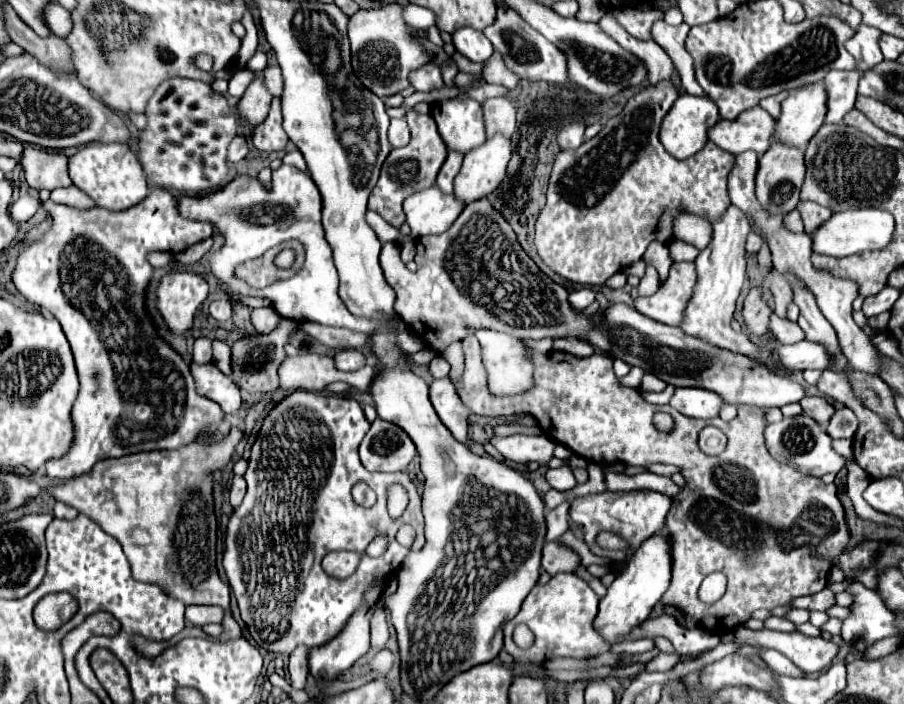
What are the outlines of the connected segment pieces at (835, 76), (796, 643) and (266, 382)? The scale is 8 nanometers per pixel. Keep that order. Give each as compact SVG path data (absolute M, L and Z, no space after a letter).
M831 71L823 79L827 85L827 97L829 97L829 111L827 111L827 123L839 125L843 117L855 107L857 97L857 83L863 73L859 71Z
M737 627L735 633L739 633L739 637L743 637L743 641L751 641L751 637L755 637L755 641L759 641L759 645L775 649L775 651L783 653L785 657L791 657L791 661L799 669L803 669L807 675L821 673L825 667L829 667L833 663L837 651L839 651L839 645L835 645L823 637L807 637L797 631L791 631L791 633L769 631L769 629L751 631L747 627Z
M281 319L271 333L259 335L257 339L253 339L253 335L247 335L247 339L237 339L231 345L231 367L233 367L231 377L233 377L233 381L239 389L245 389L251 395L269 393L269 391L279 389L277 371L279 371L283 359L287 357L285 355L285 345L289 343L289 335L291 335L293 329L295 329L293 321Z

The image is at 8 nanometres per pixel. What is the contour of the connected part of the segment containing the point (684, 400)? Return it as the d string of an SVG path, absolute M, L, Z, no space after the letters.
M685 387L685 389L675 389L669 405L677 409L681 415L691 419L713 419L719 415L725 401L719 399L717 393L711 393L707 389Z

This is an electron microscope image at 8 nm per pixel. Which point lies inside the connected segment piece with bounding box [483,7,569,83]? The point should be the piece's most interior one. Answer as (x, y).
(528, 53)

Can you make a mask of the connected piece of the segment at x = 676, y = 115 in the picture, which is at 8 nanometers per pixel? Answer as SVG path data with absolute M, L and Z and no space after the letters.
M683 93L675 105L671 107L671 111L667 113L667 117L663 119L661 125L661 143L667 149L667 153L671 153L677 159L687 159L691 155L695 155L707 141L709 141L709 129L719 121L719 107L715 105L715 101L707 95L695 97L689 93Z

